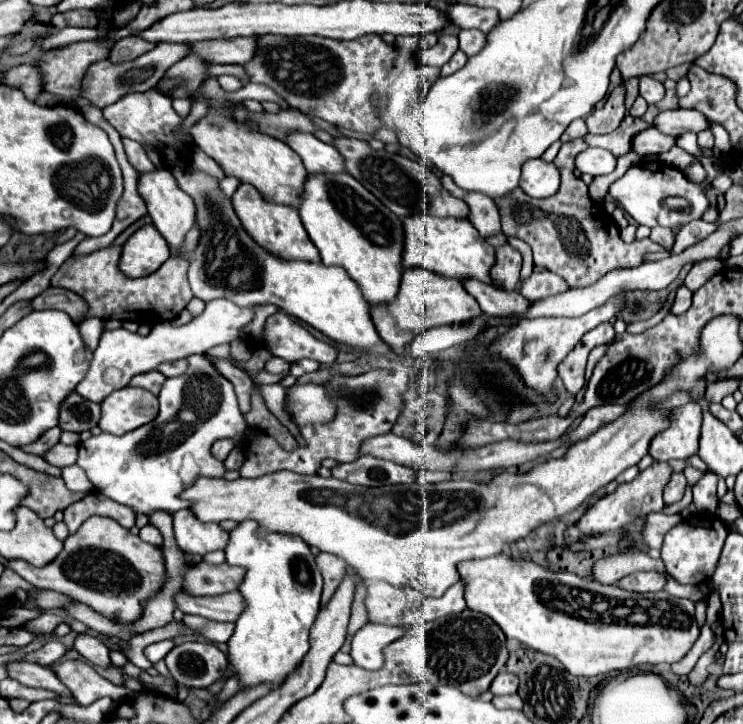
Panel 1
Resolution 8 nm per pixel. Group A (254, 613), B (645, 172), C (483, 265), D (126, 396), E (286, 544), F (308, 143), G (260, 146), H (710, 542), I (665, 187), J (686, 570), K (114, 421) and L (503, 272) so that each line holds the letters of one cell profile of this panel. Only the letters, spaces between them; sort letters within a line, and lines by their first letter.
A E
B I
C
D K
F
G
H J
L

